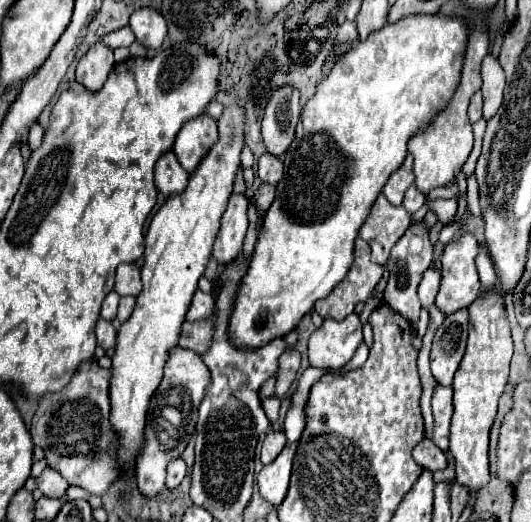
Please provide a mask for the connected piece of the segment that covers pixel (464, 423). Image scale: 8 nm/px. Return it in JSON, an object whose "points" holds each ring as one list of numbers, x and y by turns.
{"points":[[489,289,469,307,469,339,463,361,453,381,453,419,451,419,451,453,455,457,457,483,469,489,479,489,489,483,489,429,497,413,497,401,503,395,509,377,509,361,513,355,511,327,499,289]]}

